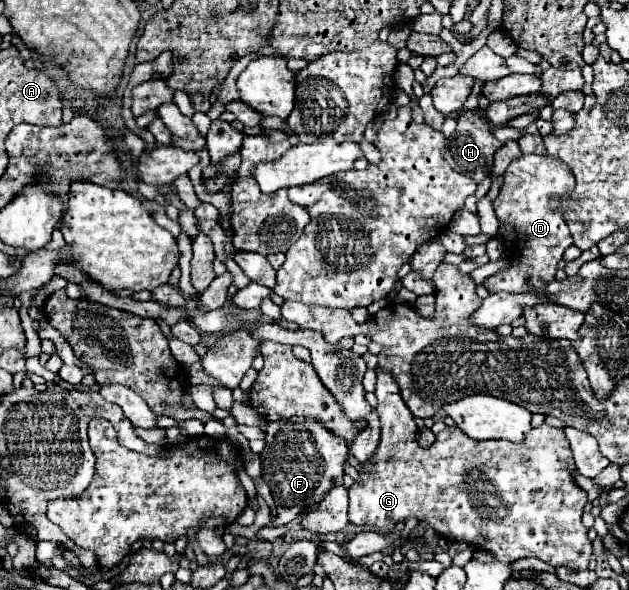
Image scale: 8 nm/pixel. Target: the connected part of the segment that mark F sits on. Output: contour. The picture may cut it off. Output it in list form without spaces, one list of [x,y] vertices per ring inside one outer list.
[[[278,420],[268,422],[266,426],[266,448],[260,454],[262,458],[262,478],[272,490],[280,520],[290,522],[300,514],[304,506],[320,500],[336,484],[342,484],[344,468],[342,464],[348,458],[348,444],[344,438],[336,436],[324,428],[318,420]]]

